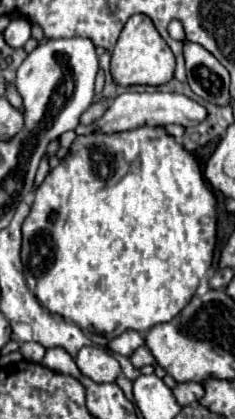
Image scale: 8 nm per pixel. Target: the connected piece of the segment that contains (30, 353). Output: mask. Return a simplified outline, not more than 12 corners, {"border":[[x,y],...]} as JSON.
{"border":[[36,342],[20,347],[26,361],[40,363],[46,349]]}

